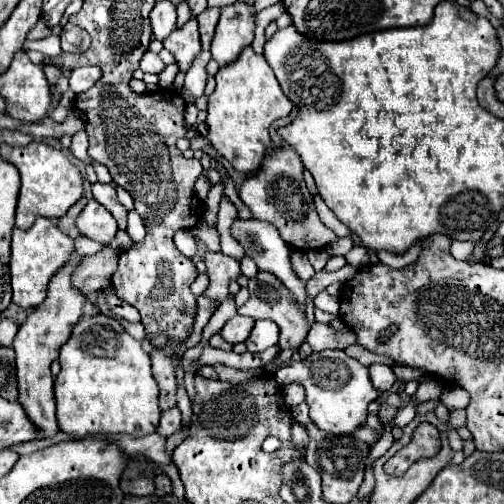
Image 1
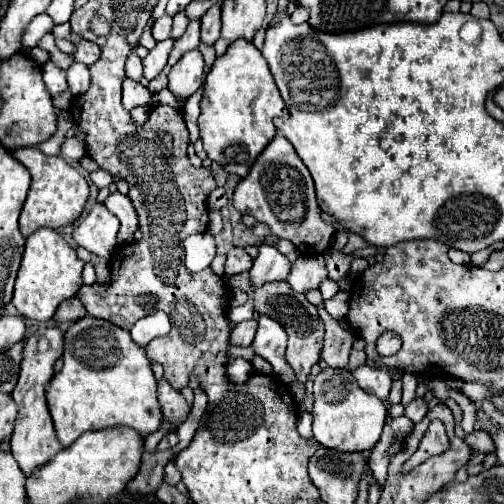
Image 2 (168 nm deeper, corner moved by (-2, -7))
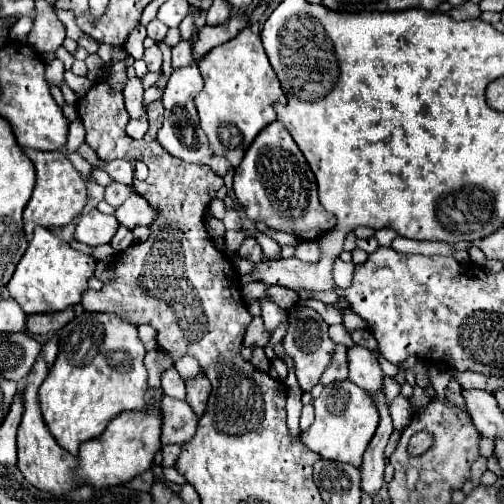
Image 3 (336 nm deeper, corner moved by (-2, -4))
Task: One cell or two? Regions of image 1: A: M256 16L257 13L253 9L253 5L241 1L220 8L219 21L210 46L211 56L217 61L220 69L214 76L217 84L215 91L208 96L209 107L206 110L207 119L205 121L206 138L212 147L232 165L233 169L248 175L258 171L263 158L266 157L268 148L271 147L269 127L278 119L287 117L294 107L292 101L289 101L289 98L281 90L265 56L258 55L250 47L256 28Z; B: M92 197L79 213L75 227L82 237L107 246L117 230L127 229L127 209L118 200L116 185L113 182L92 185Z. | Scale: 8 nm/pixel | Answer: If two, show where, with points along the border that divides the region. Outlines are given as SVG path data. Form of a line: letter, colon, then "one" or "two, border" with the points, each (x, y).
A: two, border (249, 46), (231, 62), (220, 68)
B: two, border (93, 199), (97, 200), (110, 213), (115, 219), (118, 228)

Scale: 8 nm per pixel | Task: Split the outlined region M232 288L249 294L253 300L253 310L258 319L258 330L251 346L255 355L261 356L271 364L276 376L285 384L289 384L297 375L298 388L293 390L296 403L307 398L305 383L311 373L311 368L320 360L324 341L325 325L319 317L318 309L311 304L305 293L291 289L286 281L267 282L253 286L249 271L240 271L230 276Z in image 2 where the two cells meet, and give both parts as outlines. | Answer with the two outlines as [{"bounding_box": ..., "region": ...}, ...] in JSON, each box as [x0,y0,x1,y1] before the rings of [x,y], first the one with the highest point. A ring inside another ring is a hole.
[{"bounding_box":[230,271,325,403],"region":[[[240,271],[239,274],[230,276],[230,285],[232,288],[249,294],[253,300],[253,310],[255,316],[268,316],[279,322],[285,329],[288,336],[285,359],[288,365],[297,375],[298,388],[293,390],[296,403],[307,398],[305,383],[311,373],[311,368],[320,360],[320,353],[324,341],[325,325],[324,321],[319,317],[318,309],[311,304],[305,293],[297,292],[291,289],[286,281],[267,282],[259,286],[253,286],[249,271]]]},{"bounding_box":[251,316,294,384],"region":[[[257,316],[258,330],[251,346],[255,355],[261,356],[271,364],[276,376],[280,377],[285,384],[294,379],[294,370],[285,359],[288,336],[279,322],[268,316]]]}]

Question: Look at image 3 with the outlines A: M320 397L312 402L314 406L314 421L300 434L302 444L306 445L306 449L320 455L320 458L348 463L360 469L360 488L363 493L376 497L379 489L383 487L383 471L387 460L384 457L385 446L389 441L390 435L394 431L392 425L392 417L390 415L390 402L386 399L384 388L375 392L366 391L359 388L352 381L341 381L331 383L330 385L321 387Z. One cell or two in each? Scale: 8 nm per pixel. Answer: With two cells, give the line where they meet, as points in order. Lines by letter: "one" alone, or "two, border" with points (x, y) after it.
A: two, border (366, 391), (379, 417), (374, 433), (362, 455), (360, 468)

